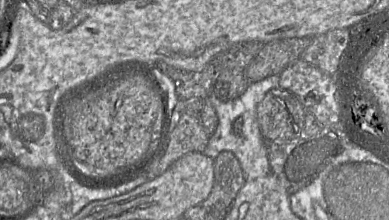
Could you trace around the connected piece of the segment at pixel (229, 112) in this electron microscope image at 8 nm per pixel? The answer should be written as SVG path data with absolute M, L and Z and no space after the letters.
M276 74L270 75L260 81L252 82L241 96L233 100L219 100L212 94L212 89L211 94L207 98L216 110L218 125L214 133L210 136L203 153L215 159L222 151L231 152L240 163L245 182L271 174L265 139L262 136L257 120L257 106L268 91L279 87L279 80L279 74Z

